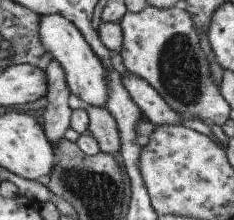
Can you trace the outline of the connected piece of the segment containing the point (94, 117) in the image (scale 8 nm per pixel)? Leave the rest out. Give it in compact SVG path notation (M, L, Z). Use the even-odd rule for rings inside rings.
M83 106L88 116L88 128L91 136L97 142L99 151L114 155L119 150L119 135L115 120L106 107Z

